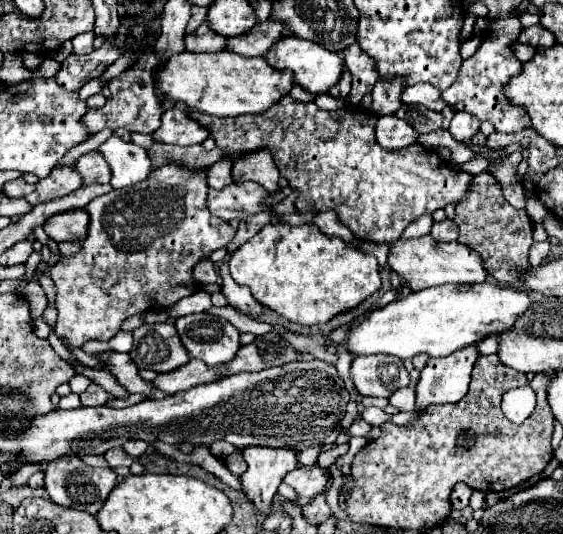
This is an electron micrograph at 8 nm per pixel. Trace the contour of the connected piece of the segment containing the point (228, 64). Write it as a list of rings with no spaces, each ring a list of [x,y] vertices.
[[[180,53],[158,71],[156,87],[174,103],[196,107],[214,117],[262,115],[276,105],[294,87],[294,77],[288,71],[272,69],[264,57],[240,57],[236,53]]]

